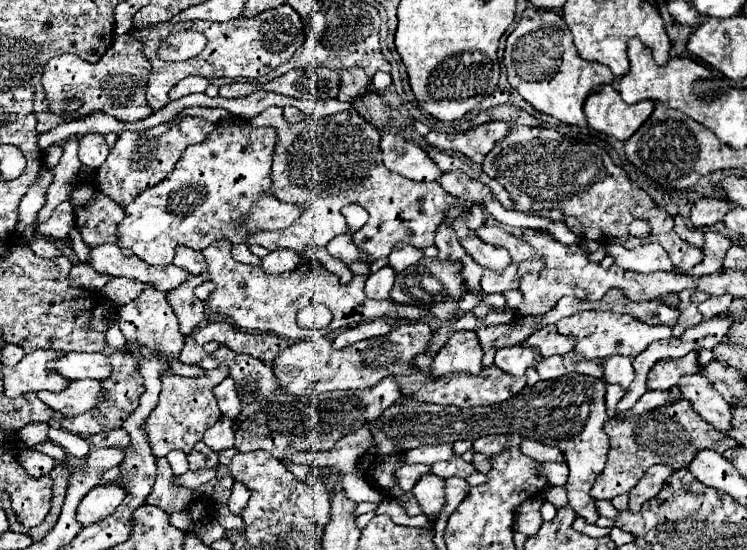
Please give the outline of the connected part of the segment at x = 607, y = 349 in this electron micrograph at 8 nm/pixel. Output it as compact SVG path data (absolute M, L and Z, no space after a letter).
M579 312L569 318L561 318L557 322L557 330L565 336L577 338L577 346L573 352L581 354L587 360L603 360L609 354L623 354L635 358L651 342L673 336L669 326L649 326L631 314L615 314L615 312Z

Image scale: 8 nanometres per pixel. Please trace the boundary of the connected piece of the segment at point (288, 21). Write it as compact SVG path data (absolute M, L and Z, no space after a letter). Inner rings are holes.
M283 4L275 10L267 10L255 18L235 18L229 22L203 22L203 20L193 20L193 22L175 22L175 24L167 24L167 22L159 22L157 26L143 26L143 28L133 28L131 36L135 40L139 40L141 44L145 44L143 52L149 56L151 60L151 76L147 82L147 102L153 110L161 110L163 106L167 106L169 96L167 92L185 76L197 74L203 78L219 78L219 76L227 76L227 78L261 78L265 74L269 74L273 68L277 68L279 64L290 60L293 54L301 46L303 40L303 25L299 24L301 17L289 4ZM289 29L295 32L294 41L291 40L289 45ZM181 30L197 30L201 34L205 34L207 38L207 46L205 50L185 62L165 62L157 56L157 48L159 42L163 38L167 38L171 32L181 32Z

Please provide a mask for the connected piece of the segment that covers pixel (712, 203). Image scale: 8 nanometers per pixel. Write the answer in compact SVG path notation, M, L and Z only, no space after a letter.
M703 198L691 210L691 222L695 228L707 228L723 220L723 216L731 210L731 204L721 198Z

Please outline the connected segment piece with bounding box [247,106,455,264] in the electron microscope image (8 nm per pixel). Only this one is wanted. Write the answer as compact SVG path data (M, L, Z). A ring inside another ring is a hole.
M271 106L257 118L251 118L249 124L277 130L269 196L299 204L305 210L289 228L249 234L247 244L259 244L267 250L291 248L305 260L305 244L325 246L331 238L349 234L341 208L355 202L369 212L369 220L363 228L353 232L353 242L365 254L365 262L371 264L377 258L389 256L397 242L415 248L433 246L437 224L447 218L447 210L455 204L455 198L445 192L439 182L413 182L387 170L381 162L379 130L367 124L353 108L333 116L309 116L299 124L289 124L283 120L281 108Z

